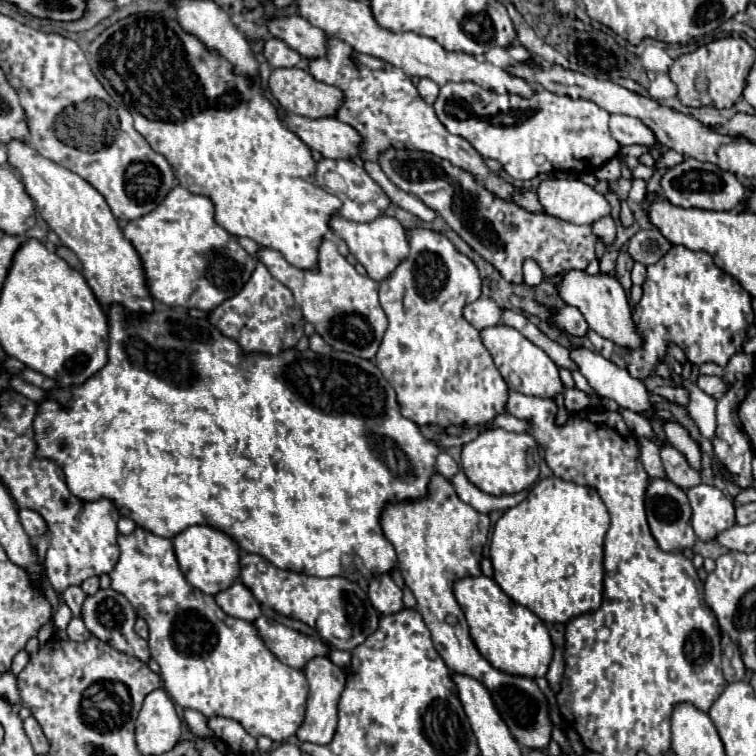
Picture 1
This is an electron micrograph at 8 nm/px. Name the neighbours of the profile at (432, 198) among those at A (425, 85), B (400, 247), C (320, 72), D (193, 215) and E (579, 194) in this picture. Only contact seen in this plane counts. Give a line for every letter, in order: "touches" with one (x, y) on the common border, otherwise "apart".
A: apart
B: apart
C: touches (466, 170)
D: apart
E: touches (566, 220)

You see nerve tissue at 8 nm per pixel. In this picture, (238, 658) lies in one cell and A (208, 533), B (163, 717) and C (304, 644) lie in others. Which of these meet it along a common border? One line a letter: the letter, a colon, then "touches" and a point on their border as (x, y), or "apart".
A: touches (184, 575)
B: touches (170, 696)
C: touches (272, 652)

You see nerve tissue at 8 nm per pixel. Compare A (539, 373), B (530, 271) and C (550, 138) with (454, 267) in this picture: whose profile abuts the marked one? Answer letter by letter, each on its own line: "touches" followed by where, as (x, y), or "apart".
A: touches (492, 361)
B: apart
C: apart

